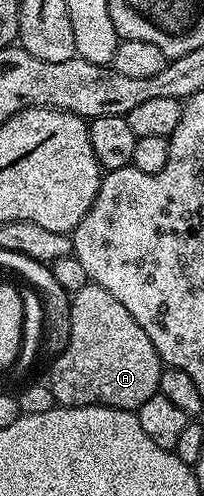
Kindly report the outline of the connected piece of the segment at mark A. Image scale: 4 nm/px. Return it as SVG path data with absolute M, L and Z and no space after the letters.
M91 283L83 287L83 291L72 294L69 318L69 342L62 353L52 358L53 370L47 378L49 390L58 406L109 405L112 409L136 411L140 405L147 403L147 399L157 394L163 368L161 356L155 351L151 339L147 339L147 331L143 331L143 327L139 327L139 323L131 319L131 311L127 311L127 307L123 307L123 303L115 299L115 295Z

